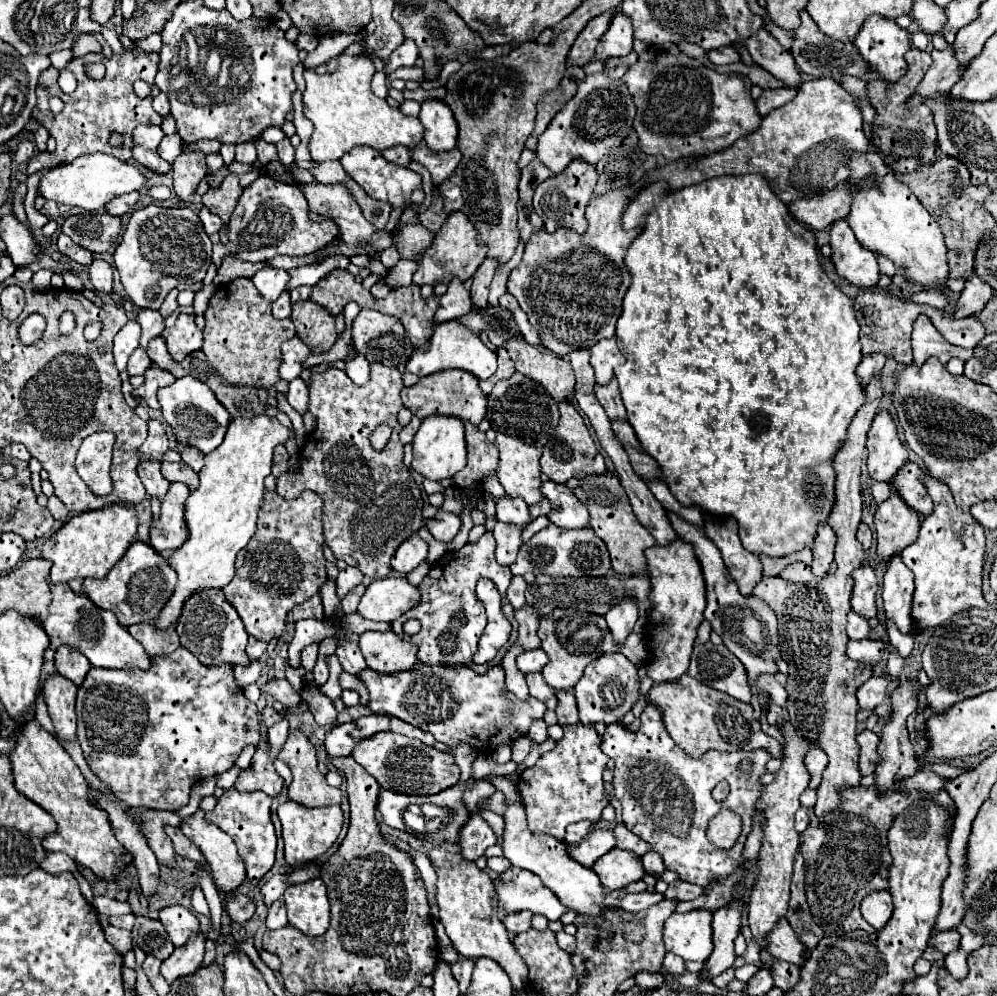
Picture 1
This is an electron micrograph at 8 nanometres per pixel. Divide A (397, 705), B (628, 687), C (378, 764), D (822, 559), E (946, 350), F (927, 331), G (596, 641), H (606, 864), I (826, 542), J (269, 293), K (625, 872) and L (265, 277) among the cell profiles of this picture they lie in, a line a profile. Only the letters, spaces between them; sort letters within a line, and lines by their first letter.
A
B
C
D I
E F
G
H K
J L

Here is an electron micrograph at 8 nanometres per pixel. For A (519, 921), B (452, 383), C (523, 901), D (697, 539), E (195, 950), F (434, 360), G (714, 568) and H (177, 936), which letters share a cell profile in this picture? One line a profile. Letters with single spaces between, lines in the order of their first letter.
A
B
C
D G
E
F
H

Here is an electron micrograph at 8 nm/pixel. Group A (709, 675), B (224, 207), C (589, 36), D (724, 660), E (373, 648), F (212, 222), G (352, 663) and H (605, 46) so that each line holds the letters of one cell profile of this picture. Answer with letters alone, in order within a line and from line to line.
A D
B
C
E
F
G
H

